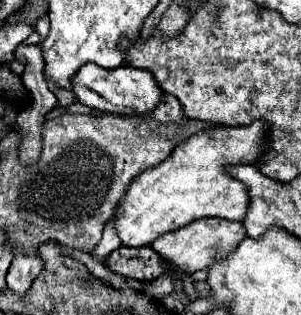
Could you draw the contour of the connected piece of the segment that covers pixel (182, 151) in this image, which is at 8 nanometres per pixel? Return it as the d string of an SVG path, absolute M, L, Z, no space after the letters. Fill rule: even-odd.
M253 121L251 125L237 125L237 127L215 125L209 129L201 129L199 133L193 133L187 141L179 143L165 161L161 161L153 169L145 169L143 173L139 173L133 179L133 183L127 185L127 191L119 199L115 215L107 225L117 231L121 245L147 247L157 237L171 233L175 229L181 229L195 219L221 217L221 219L229 219L229 221L241 221L247 211L247 187L241 181L229 177L225 173L225 165L227 163L255 163L257 155L261 155L265 151L265 147L263 147L265 135L263 133L267 133L267 127L261 121Z

